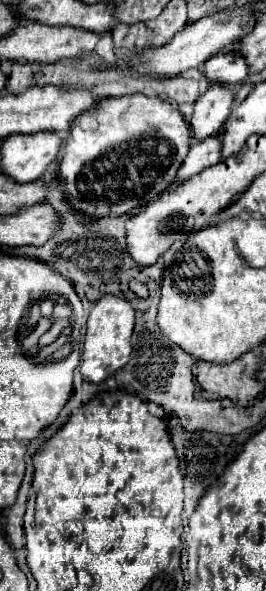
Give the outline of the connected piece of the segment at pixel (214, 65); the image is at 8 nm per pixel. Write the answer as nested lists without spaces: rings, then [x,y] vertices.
[[[237,51],[217,53],[205,63],[205,75],[211,83],[231,83],[237,85],[249,75],[245,57]]]

